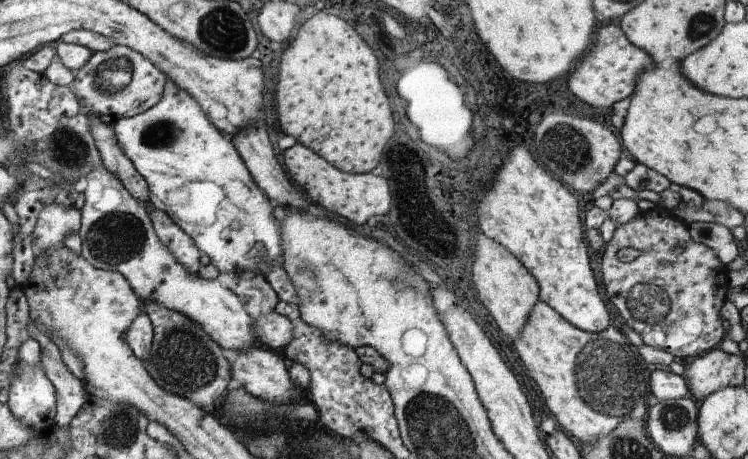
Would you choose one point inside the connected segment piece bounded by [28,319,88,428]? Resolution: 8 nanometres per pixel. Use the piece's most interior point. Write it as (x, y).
(71, 395)

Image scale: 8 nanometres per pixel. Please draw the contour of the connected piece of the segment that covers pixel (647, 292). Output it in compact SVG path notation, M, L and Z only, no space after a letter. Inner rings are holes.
M658 206L655 210L650 210L650 212L639 213L634 216L634 220L630 220L628 224L622 224L622 226L616 227L616 232L614 232L614 238L610 242L604 245L604 254L602 254L602 282L604 282L604 288L606 288L606 296L610 299L610 302L614 304L616 310L620 312L622 318L626 321L626 324L633 329L635 332L642 336L642 341L644 345L652 346L653 348L660 348L664 352L672 354L677 361L685 358L698 358L698 356L720 346L720 342L724 339L725 329L723 328L722 318L720 316L720 310L722 305L726 301L727 287L730 285L728 266L722 264L718 259L716 252L706 246L706 244L700 244L700 242L694 242L692 236L690 236L688 224L686 224L681 219L678 219L673 213L665 210L661 206ZM679 246L684 246L684 251L681 254L676 254L675 249ZM623 247L634 247L636 250L644 251L636 260L632 262L621 262L618 258L618 252L623 249Z

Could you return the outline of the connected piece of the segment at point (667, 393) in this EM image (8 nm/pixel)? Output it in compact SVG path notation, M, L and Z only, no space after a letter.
M654 370L649 374L650 391L659 400L693 398L683 376L670 370Z

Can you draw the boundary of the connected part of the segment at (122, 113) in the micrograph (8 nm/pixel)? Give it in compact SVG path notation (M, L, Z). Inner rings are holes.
M60 40L55 45L57 58L75 73L71 85L79 106L98 114L107 124L114 125L118 120L137 116L158 104L163 96L166 76L150 61L132 48L112 45L108 51L92 53L88 48Z

